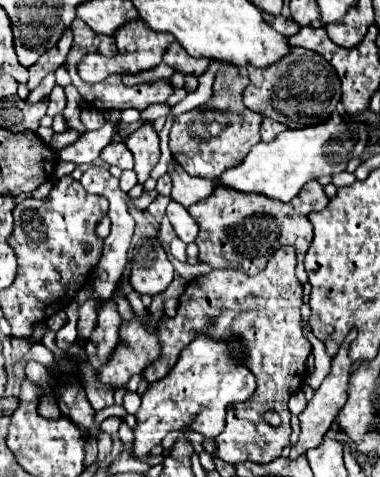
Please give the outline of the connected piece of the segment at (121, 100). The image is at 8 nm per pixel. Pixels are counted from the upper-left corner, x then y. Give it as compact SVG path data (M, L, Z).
M71 48L71 52L69 52L65 64L67 64L69 74L71 74L71 84L79 90L79 94L83 96L83 100L85 100L89 106L93 106L95 110L99 110L99 112L130 108L141 112L141 110L145 110L145 108L151 106L151 104L163 104L163 102L173 94L173 88L171 88L169 80L157 80L157 82L151 82L151 84L137 84L137 86L127 88L127 86L123 86L119 74L109 76L109 78L107 78L105 82L101 82L101 84L87 84L87 82L83 82L83 80L79 78L79 74L77 74L77 62L79 62L79 58L85 56L85 54L87 54L87 50L83 50L83 48Z

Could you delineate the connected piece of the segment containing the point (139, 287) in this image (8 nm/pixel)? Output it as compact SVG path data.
M141 244L131 256L131 286L139 294L157 296L173 280L173 264L159 244Z

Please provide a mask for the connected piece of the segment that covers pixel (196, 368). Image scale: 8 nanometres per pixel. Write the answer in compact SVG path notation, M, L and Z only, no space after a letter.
M197 336L183 352L175 368L161 380L153 382L147 386L145 394L141 396L141 408L137 410L137 426L133 428L133 454L135 456L147 456L153 446L161 444L167 432L171 430L185 430L191 428L205 438L215 438L223 432L223 422L225 422L225 406L231 402L245 402L253 396L255 392L255 376L243 368L241 364L235 362L237 358L231 356L229 344L225 340L211 340L209 336Z

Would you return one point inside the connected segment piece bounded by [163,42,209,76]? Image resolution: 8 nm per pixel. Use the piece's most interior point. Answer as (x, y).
(175, 57)

